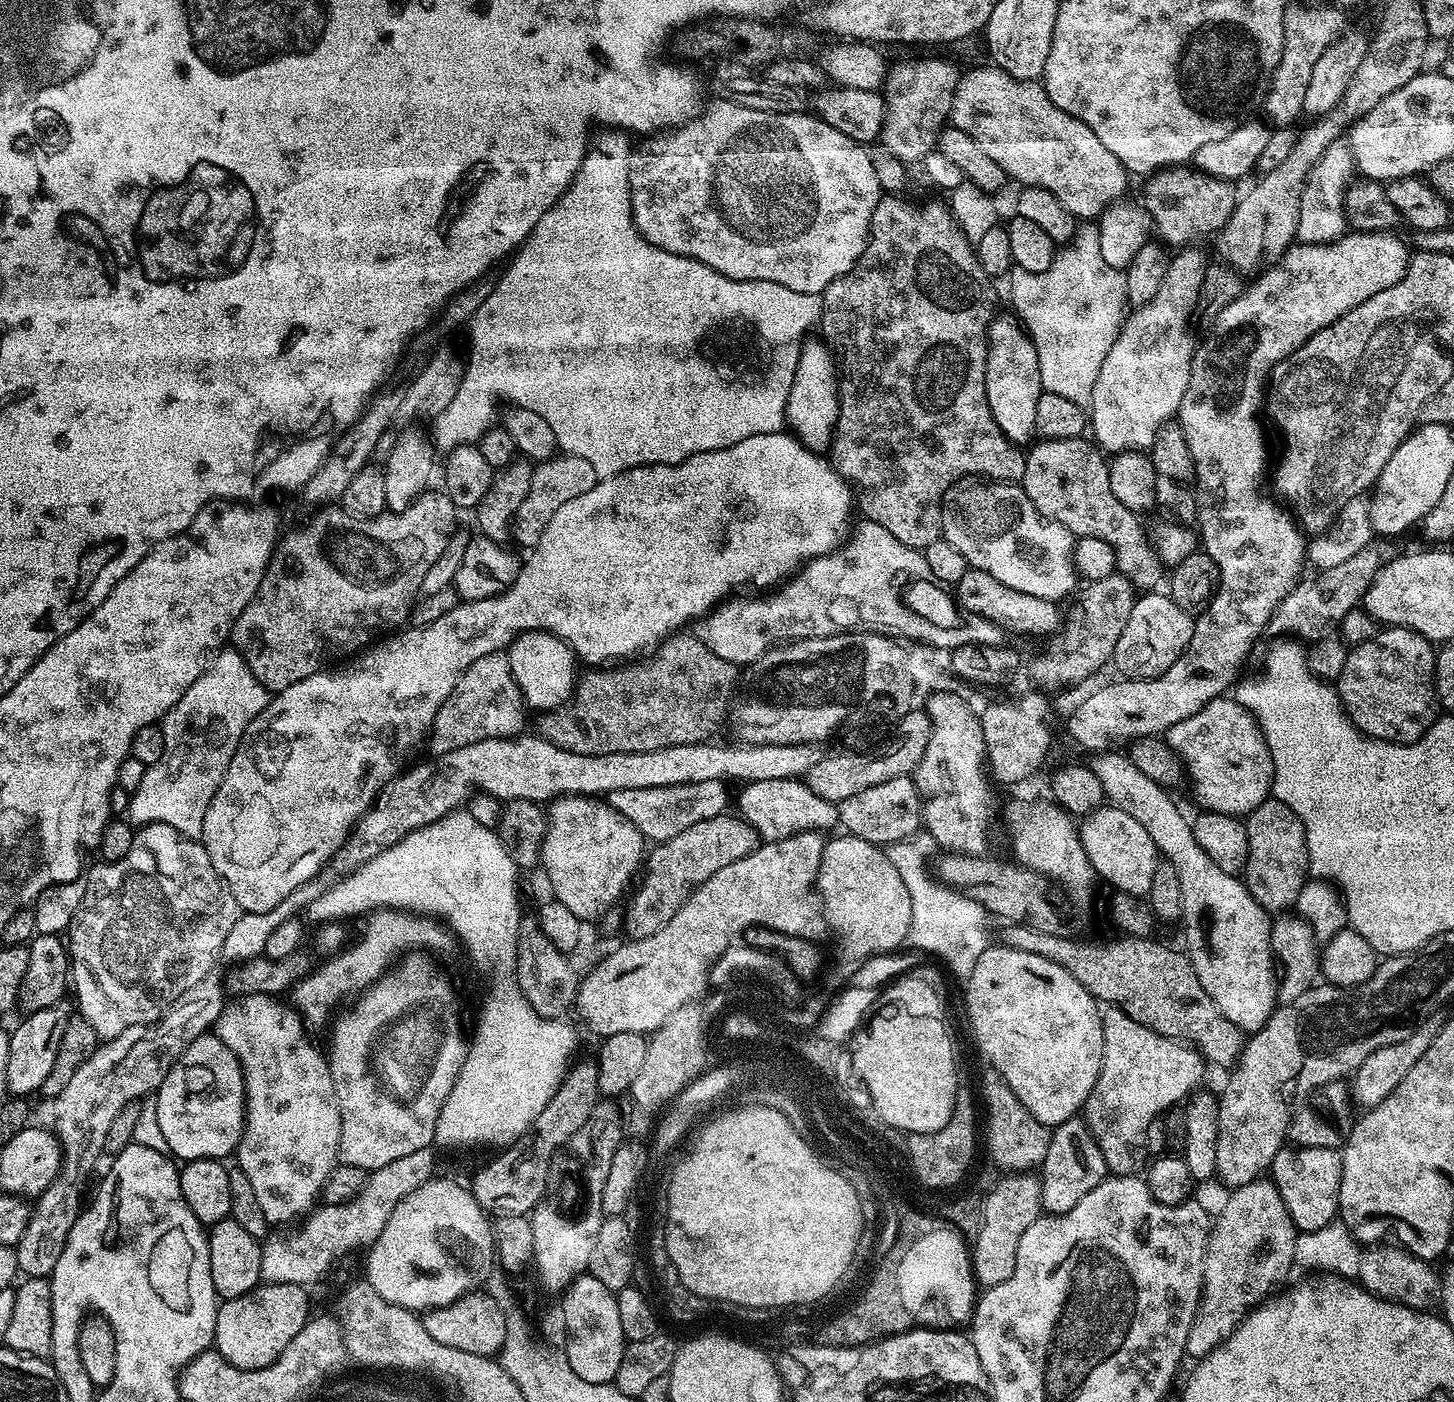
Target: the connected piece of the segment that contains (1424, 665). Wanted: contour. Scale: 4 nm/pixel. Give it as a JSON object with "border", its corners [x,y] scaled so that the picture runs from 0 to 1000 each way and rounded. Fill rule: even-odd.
{"border":[[[952,447],[942,458],[932,460],[917,490],[930,517],[946,528],[971,531],[989,513],[986,457],[969,448]]]}

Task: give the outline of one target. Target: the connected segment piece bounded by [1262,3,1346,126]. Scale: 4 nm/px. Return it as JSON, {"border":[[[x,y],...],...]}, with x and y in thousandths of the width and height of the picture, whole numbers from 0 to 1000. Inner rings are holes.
{"border":[[[889,2],[883,11],[883,32],[882,44],[876,50],[875,63],[871,67],[868,80],[872,82],[871,88],[875,90],[889,90],[891,85],[895,85],[898,70],[898,61],[901,61],[901,53],[904,53],[904,46],[906,41],[920,29],[925,25],[925,9],[918,4],[914,6],[896,6]]]}

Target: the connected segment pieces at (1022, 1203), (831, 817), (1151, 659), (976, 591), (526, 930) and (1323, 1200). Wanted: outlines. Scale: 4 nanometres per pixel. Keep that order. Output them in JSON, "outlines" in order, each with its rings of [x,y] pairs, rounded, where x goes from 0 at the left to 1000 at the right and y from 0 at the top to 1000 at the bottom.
{"outlines":[[[[703,838],[698,842],[693,842],[683,850],[682,854],[673,865],[674,879],[671,882],[671,888],[668,888],[668,905],[671,909],[671,915],[677,919],[686,917],[686,914],[692,914],[695,909],[697,909],[697,900],[700,897],[700,886],[703,886],[703,880],[706,880],[706,874],[708,874],[717,866],[715,857],[715,842],[712,838]]],[[[530,555],[527,558],[512,559],[509,565],[508,581],[517,590],[523,600],[530,601],[545,596],[547,593],[558,593],[575,591],[578,577],[563,566],[552,556]]],[[[790,421],[782,424],[777,441],[772,447],[772,454],[766,462],[764,473],[771,483],[776,485],[787,485],[798,482],[816,464],[820,454],[820,437],[813,435],[806,426],[798,421]]],[[[666,405],[656,418],[656,425],[664,437],[669,437],[671,439],[669,440],[687,445],[694,451],[702,451],[704,454],[721,454],[723,451],[724,453],[728,451],[730,449],[730,434],[729,435],[730,432],[727,429],[711,427],[711,424],[703,424],[703,421],[697,421],[695,418],[686,415],[686,412],[678,409],[678,407]]],[[[368,655],[360,657],[358,663],[358,671],[355,673],[354,701],[358,703],[358,708],[365,715],[365,718],[373,728],[384,728],[391,721],[394,721],[396,708],[399,706],[400,697],[396,696],[396,690],[391,683],[382,677],[370,661]]],[[[884,817],[876,823],[873,842],[878,845],[879,852],[882,852],[882,857],[884,857],[892,879],[905,879],[920,869],[924,831],[924,824],[918,819]]]]}

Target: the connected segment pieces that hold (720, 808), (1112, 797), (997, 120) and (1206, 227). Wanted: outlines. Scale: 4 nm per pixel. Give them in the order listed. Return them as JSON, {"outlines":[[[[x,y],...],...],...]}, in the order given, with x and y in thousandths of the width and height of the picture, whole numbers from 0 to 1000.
{"outlines":[[[[499,557],[472,558],[469,561],[447,561],[447,563],[422,563],[418,566],[417,573],[428,583],[433,583],[442,595],[444,600],[456,601],[475,592],[477,586],[499,581],[501,576],[501,565]]],[[[770,535],[752,539],[750,546],[755,554],[755,558],[758,558],[761,573],[769,578],[774,578],[777,583],[785,586],[785,589],[788,589],[788,595],[794,598],[796,608],[803,616],[807,618],[807,621],[810,621],[810,626],[813,629],[814,675],[816,677],[817,685],[821,689],[821,695],[824,695],[824,700],[827,700],[827,706],[829,706],[829,709],[835,712],[835,718],[838,718],[838,720],[840,720],[840,723],[843,723],[843,726],[846,726],[846,729],[849,729],[849,732],[851,732],[854,736],[860,738],[865,735],[875,725],[879,716],[879,690],[874,678],[876,654],[860,638],[852,624],[840,621],[829,610],[829,606],[824,603],[820,594],[820,585],[812,580],[811,575],[806,571],[807,566],[803,561],[785,552],[777,540]]],[[[679,48],[669,49],[661,53],[655,71],[654,91],[667,96],[667,98],[673,101],[674,106],[680,113],[684,113],[686,118],[689,118],[694,129],[699,128],[699,132],[716,134],[725,138],[725,141],[728,141],[728,144],[730,144],[730,147],[733,147],[733,150],[736,150],[736,153],[739,153],[743,158],[753,158],[768,145],[772,141],[770,139],[776,134],[777,126],[770,117],[770,114],[766,113],[766,110],[763,110],[761,104],[758,104],[755,96],[752,96],[752,93],[747,90],[747,87],[733,81],[733,78],[728,78],[728,76],[722,73],[717,59],[699,57],[688,49]]],[[[807,118],[794,123],[787,131],[785,148],[792,155],[794,168],[804,178],[814,178],[825,175],[825,171],[836,169],[840,161],[849,153],[851,142],[851,132],[846,128],[836,128],[817,118]]]]}

